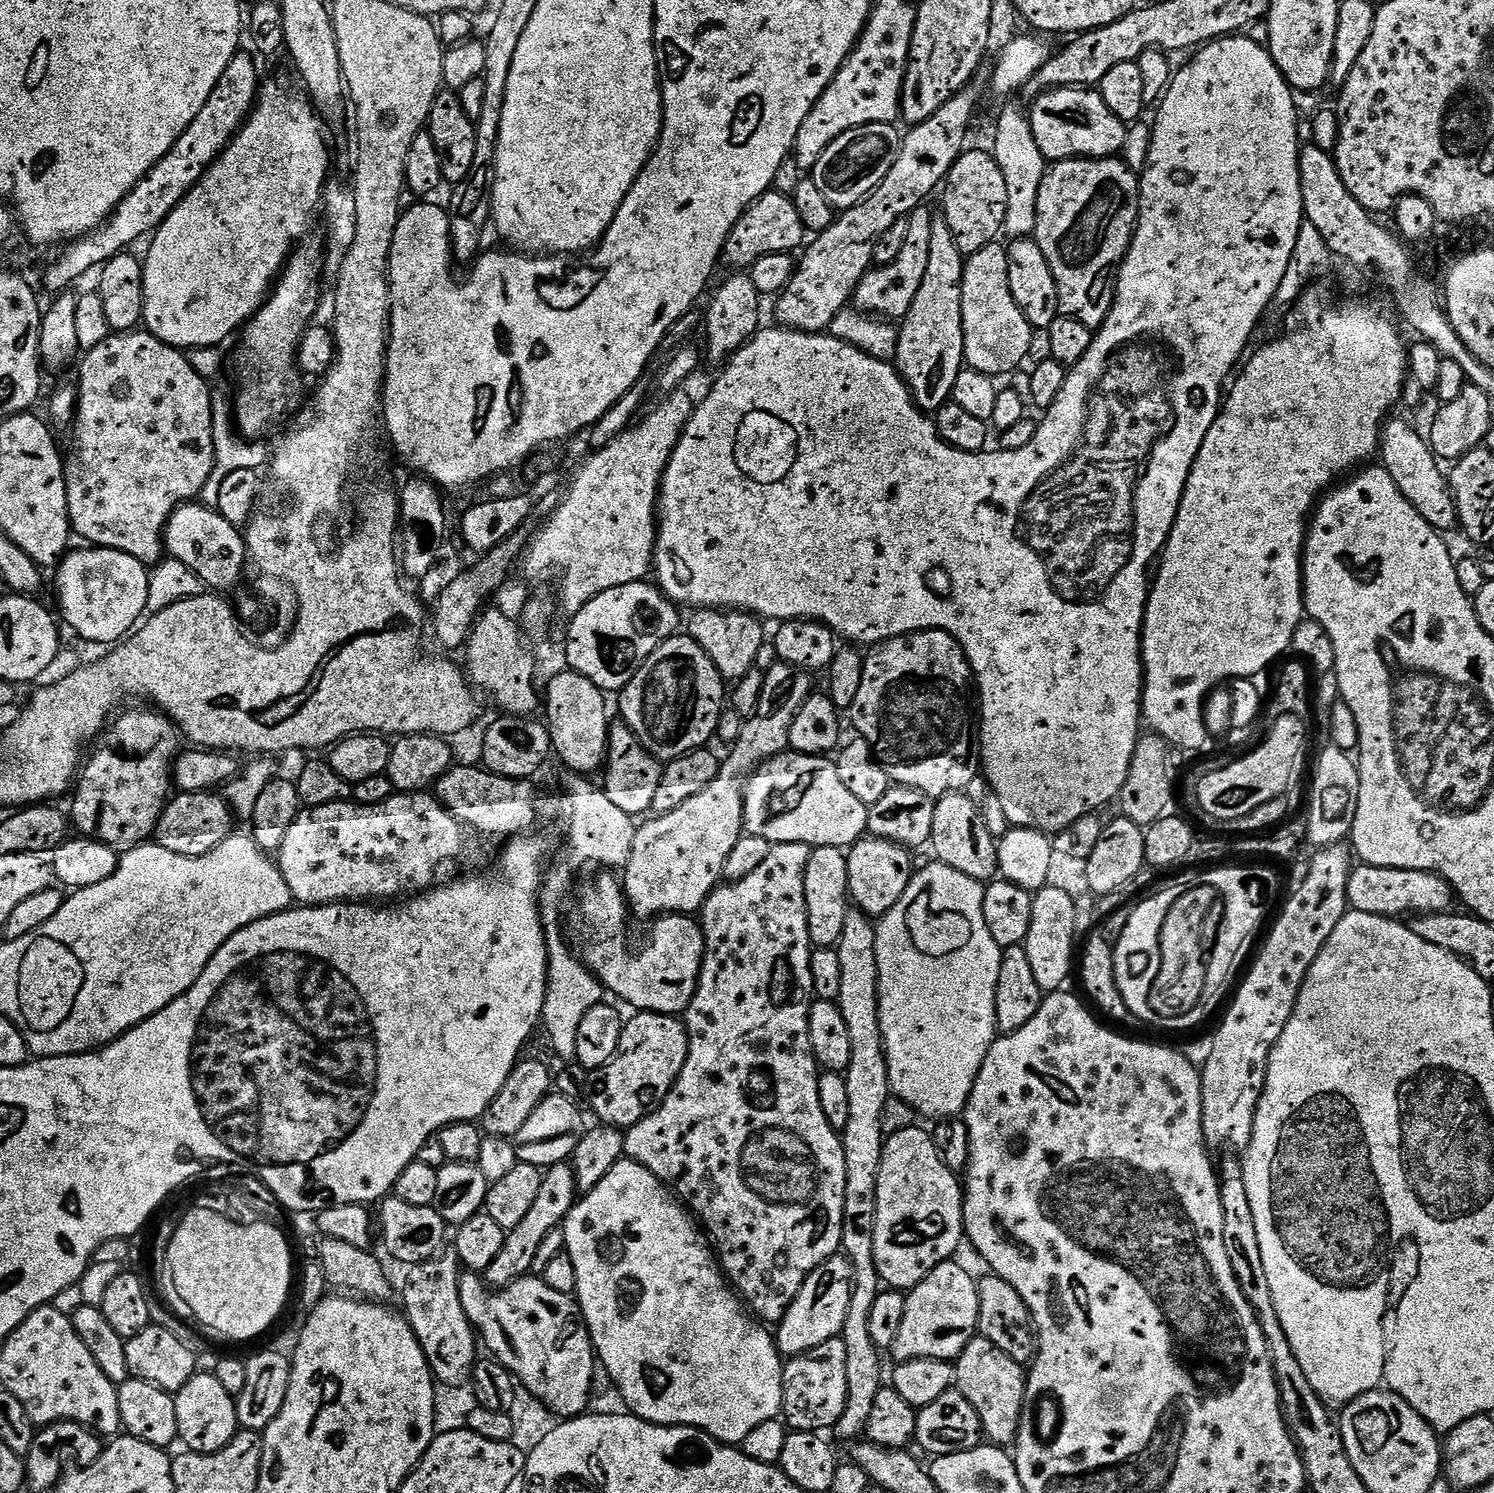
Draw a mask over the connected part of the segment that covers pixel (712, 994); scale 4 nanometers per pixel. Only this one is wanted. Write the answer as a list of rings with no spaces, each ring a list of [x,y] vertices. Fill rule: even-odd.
[[[773,844],[770,854],[766,854],[766,862],[762,862],[762,866],[754,870],[754,874],[746,874],[746,878],[725,883],[710,893],[702,909],[704,965],[694,998],[682,1016],[684,1027],[688,1030],[688,1057],[678,1074],[676,1085],[670,1090],[659,1110],[651,1112],[624,1132],[625,1157],[650,1170],[650,1174],[667,1184],[691,1209],[697,1221],[706,1229],[720,1267],[731,1287],[761,1321],[779,1322],[792,1304],[792,1299],[802,1290],[804,1279],[822,1262],[837,1255],[842,1248],[840,1239],[846,1194],[846,1154],[843,1139],[838,1135],[837,1129],[830,1126],[826,1114],[822,1114],[822,1098],[818,1098],[818,1082],[822,1069],[816,1062],[810,1042],[810,1010],[814,1003],[814,978],[810,974],[810,958],[814,945],[808,925],[804,879],[806,862],[810,862],[811,853],[812,848],[807,844]]]

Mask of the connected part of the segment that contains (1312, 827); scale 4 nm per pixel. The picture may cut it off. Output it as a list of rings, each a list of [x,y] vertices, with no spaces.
[[[1327,745],[1318,758],[1310,788],[1310,806],[1308,820],[1306,819],[1307,841],[1311,841],[1316,848],[1345,841],[1351,833],[1353,820],[1357,814],[1360,789],[1359,767],[1353,757],[1334,745]]]

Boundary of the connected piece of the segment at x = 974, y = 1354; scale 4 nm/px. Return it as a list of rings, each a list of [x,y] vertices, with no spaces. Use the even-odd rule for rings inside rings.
[[[983,1338],[971,1340],[954,1361],[955,1387],[964,1395],[966,1402],[974,1406],[983,1435],[993,1445],[1015,1445],[1024,1409],[1025,1379],[1026,1372],[1022,1365],[1014,1362],[1010,1354],[998,1350],[994,1342]]]

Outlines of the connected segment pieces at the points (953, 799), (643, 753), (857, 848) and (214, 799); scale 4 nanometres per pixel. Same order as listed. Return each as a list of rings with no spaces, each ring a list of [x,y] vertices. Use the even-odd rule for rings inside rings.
[[[967,791],[951,792],[939,797],[934,806],[934,830],[930,848],[936,851],[935,859],[962,874],[981,882],[988,882],[997,875],[1000,863],[996,846],[997,837],[984,825],[980,808],[968,797]]]
[[[621,718],[613,719],[608,725],[608,758],[602,769],[602,787],[610,802],[626,810],[626,814],[633,818],[651,813],[654,794],[658,794],[661,771],[661,761],[644,748],[643,742],[627,722]]]
[[[861,838],[847,849],[848,857],[848,890],[850,900],[859,911],[873,918],[885,916],[895,904],[900,903],[906,886],[912,881],[913,853],[901,844],[889,840]]]
[[[180,792],[165,804],[154,840],[166,850],[174,850],[174,854],[210,854],[210,850],[214,850],[223,840],[233,835],[232,820],[234,821],[234,813],[223,795],[212,792]]]

